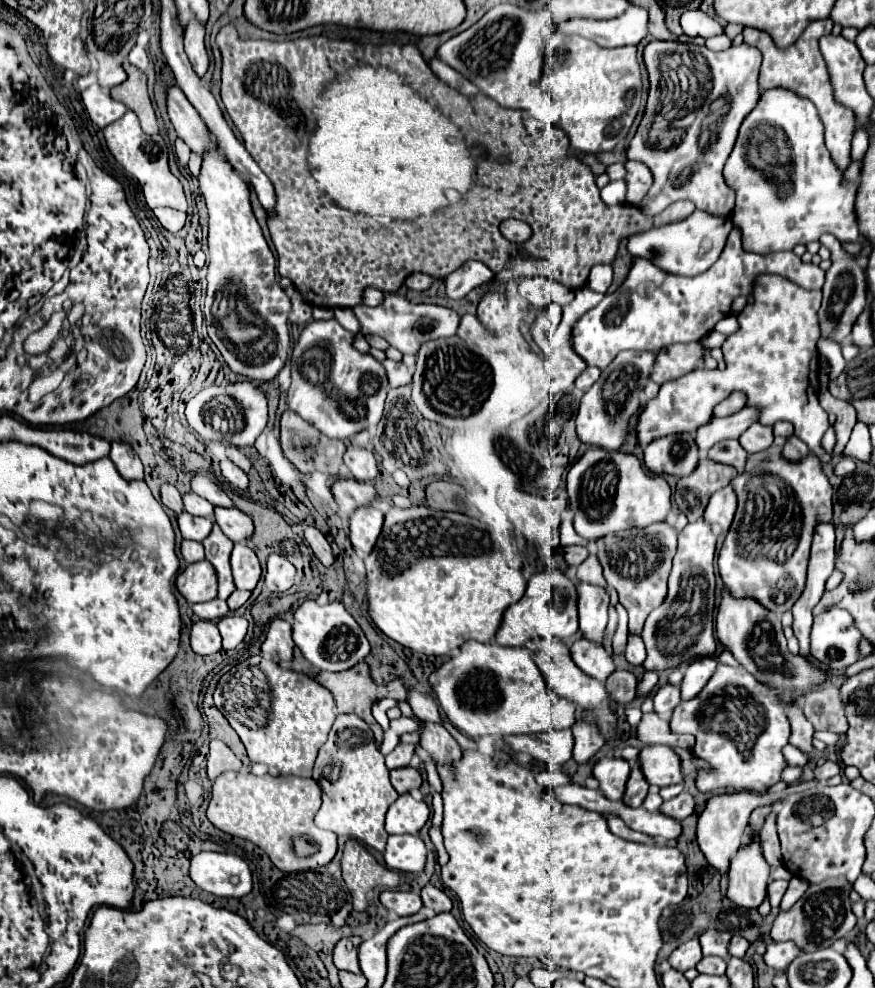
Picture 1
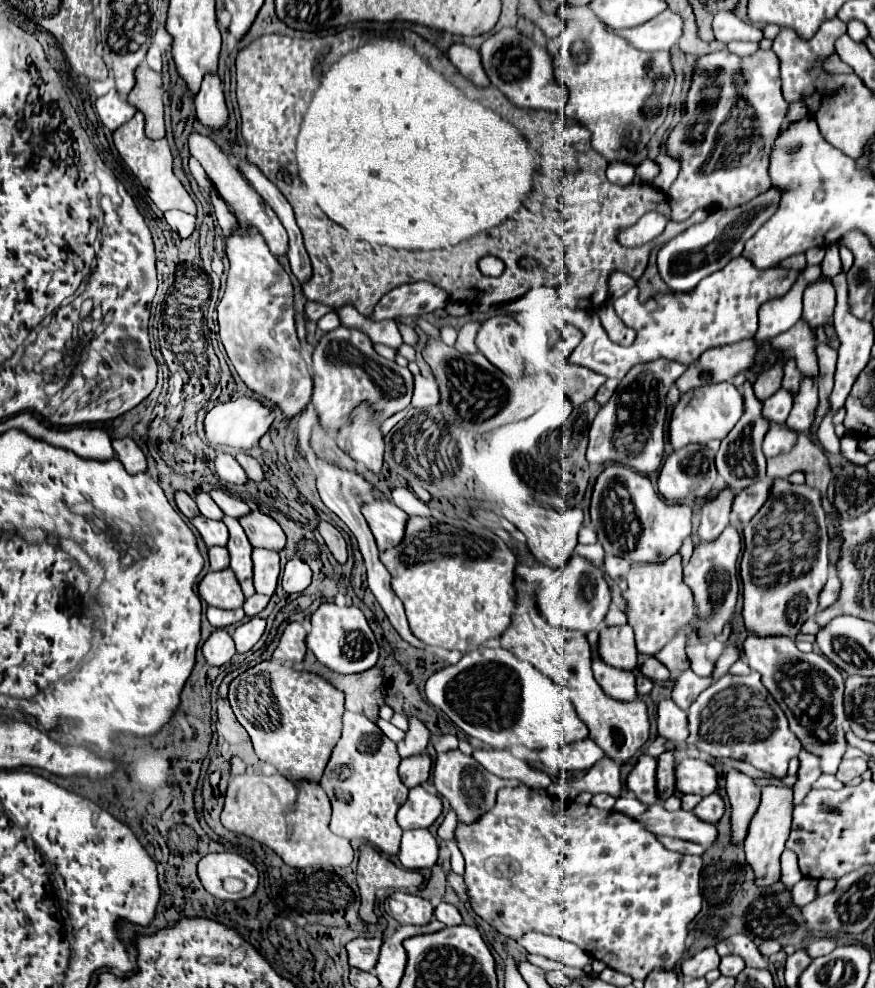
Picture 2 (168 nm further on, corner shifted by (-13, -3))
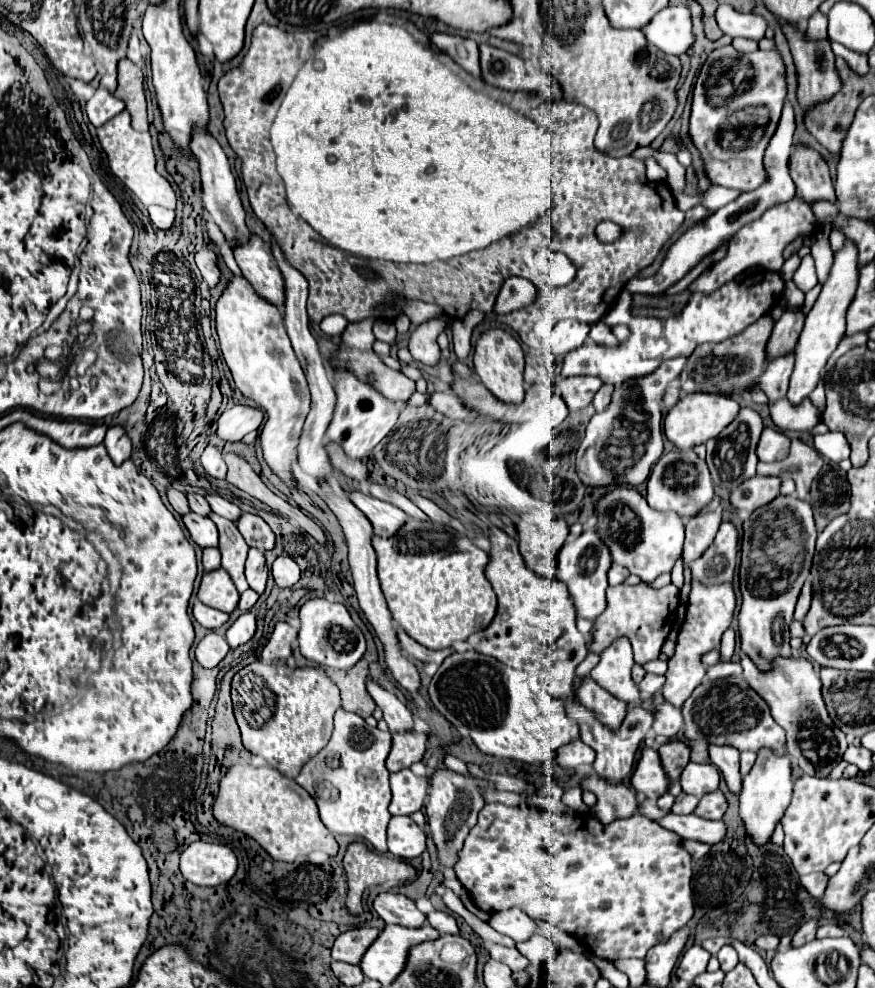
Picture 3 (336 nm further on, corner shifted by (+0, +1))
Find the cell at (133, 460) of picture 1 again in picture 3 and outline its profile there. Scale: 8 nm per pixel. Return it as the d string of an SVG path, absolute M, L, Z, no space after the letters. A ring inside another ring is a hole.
M122 426L108 428L106 438L104 438L102 444L106 446L106 450L108 450L108 454L110 454L110 458L112 458L112 462L116 466L120 466L122 462L126 462L130 458L130 454L132 454L132 442L126 436L126 432L124 432Z

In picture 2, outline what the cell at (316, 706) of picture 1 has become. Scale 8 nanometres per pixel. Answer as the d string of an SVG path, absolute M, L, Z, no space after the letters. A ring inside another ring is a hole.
M261 662L259 674L267 674L267 682L271 682L271 698L275 698L275 710L279 710L279 726L275 726L275 730L255 730L255 726L243 718L239 706L233 710L239 724L249 732L255 754L259 760L273 764L289 780L319 782L331 750L341 738L341 716L345 712L343 692L317 674L297 672L279 662Z

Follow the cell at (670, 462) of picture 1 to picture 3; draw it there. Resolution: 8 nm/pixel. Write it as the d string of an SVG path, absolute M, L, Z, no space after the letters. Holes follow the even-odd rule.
M672 450L662 454L648 476L648 504L654 510L674 510L680 516L696 516L714 496L714 484L708 466L694 450Z

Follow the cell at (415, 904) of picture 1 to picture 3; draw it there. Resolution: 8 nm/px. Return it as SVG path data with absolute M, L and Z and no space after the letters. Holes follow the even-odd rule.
M382 892L374 900L374 910L386 924L400 924L408 928L420 928L426 916L404 894Z

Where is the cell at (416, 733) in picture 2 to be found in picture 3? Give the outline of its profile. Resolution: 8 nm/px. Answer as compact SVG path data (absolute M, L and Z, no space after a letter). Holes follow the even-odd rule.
M368 680L366 682L370 696L374 698L374 702L378 704L378 708L384 712L384 720L388 722L388 728L392 734L400 734L400 732L412 732L414 730L414 720L412 720L412 712L408 710L408 706L404 702L400 702L392 692L386 692L384 688L380 688L376 682Z

